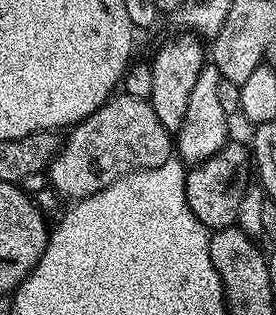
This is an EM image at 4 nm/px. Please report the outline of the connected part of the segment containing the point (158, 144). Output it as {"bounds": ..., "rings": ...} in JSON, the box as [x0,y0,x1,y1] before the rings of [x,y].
{"bounds":[49,94,172,202],"rings":[[[115,94],[99,111],[66,133],[59,152],[51,162],[49,177],[52,186],[61,195],[68,196],[68,201],[78,202],[105,190],[105,186],[130,172],[153,170],[172,156],[172,133],[161,126],[161,118],[153,114],[150,100]]]}

